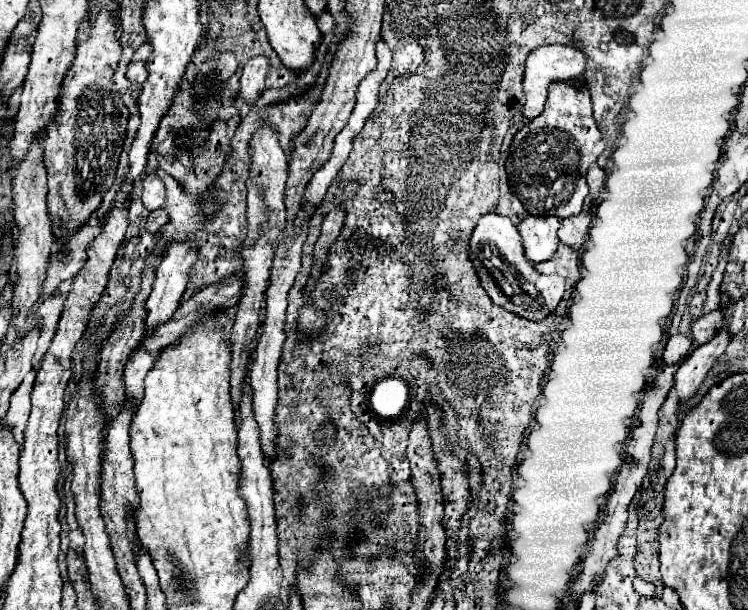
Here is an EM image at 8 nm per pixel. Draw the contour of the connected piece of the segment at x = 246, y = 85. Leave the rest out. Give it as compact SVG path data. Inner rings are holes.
M264 55L252 57L248 59L248 63L244 65L242 77L240 77L240 95L236 99L236 109L242 109L244 103L252 105L260 93L264 91L264 81L270 69L270 59Z

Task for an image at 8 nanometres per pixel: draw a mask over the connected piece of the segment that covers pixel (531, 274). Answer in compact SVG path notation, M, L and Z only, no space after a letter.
M488 213L480 219L470 239L470 259L490 299L510 313L516 313L530 321L540 321L554 313L554 309L562 301L564 279L558 275L542 275L534 269L534 263L524 255L522 237L516 225L504 215Z

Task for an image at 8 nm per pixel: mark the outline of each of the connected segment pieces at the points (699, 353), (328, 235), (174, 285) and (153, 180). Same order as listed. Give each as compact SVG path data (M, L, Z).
M720 329L708 343L700 345L686 357L686 361L678 367L674 377L674 389L678 391L680 401L686 401L696 393L714 361L726 351L730 339L732 335L728 333L728 329Z
M336 207L332 209L324 221L322 221L322 235L316 243L316 249L314 249L314 261L316 263L322 263L326 259L326 253L328 253L328 247L334 243L334 239L340 235L340 229L344 225L344 209L342 207Z
M174 243L162 257L156 279L152 285L152 293L146 301L146 335L148 337L156 325L166 323L176 313L182 293L186 291L188 271L196 261L194 243Z
M146 175L142 181L142 203L148 211L160 209L166 203L166 191L164 183L158 175Z

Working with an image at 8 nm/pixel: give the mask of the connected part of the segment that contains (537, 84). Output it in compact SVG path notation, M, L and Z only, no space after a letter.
M544 45L532 51L526 59L526 75L524 75L524 93L528 99L524 105L524 117L536 119L544 111L550 83L574 81L576 87L584 87L586 85L586 61L588 61L586 53L582 53L578 47L568 47L568 45Z

